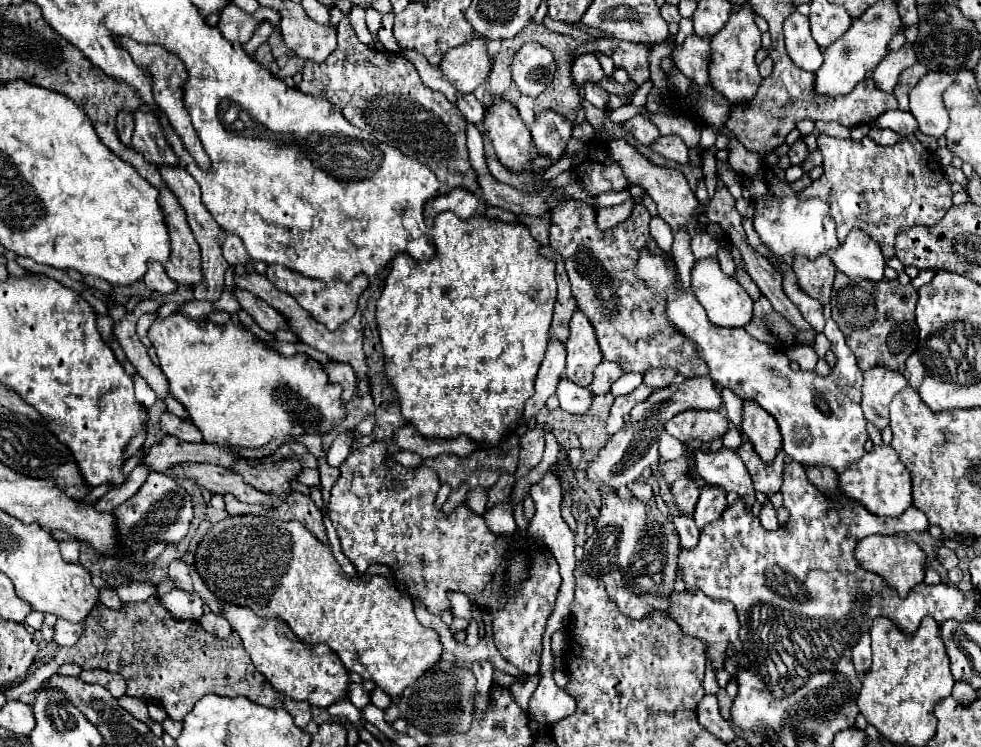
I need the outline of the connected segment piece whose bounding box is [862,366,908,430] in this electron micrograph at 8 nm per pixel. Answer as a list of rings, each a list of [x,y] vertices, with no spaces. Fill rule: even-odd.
[[[874,370],[864,372],[864,388],[862,388],[862,410],[864,418],[876,426],[876,430],[884,430],[890,422],[888,406],[896,392],[906,388],[902,374],[892,374],[888,370]]]

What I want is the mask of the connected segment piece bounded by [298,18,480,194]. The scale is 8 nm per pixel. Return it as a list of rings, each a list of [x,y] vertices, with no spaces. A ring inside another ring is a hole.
[[[348,18],[340,20],[340,24],[338,24],[336,50],[320,64],[306,62],[302,74],[304,74],[302,82],[298,84],[300,92],[312,94],[318,98],[326,98],[328,102],[340,106],[344,118],[348,118],[348,122],[352,122],[354,126],[364,128],[370,134],[376,134],[376,138],[380,138],[382,142],[388,142],[390,146],[396,146],[400,152],[424,162],[424,166],[428,166],[436,174],[442,194],[448,194],[454,188],[464,188],[474,194],[480,190],[476,172],[472,170],[472,166],[468,162],[466,120],[464,120],[462,112],[456,106],[452,106],[442,92],[436,92],[436,90],[430,90],[428,86],[424,86],[424,82],[420,80],[412,62],[408,62],[406,58],[400,58],[396,54],[376,52],[376,50],[372,50],[372,46],[362,44],[356,38]]]

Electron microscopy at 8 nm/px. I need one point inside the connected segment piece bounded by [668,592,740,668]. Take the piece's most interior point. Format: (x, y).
(714, 622)

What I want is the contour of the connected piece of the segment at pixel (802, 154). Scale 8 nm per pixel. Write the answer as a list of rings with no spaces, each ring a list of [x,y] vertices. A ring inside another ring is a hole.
[[[798,138],[792,146],[790,146],[790,152],[788,152],[788,158],[790,158],[790,164],[800,164],[804,158],[808,156],[808,150],[806,150],[806,144],[802,138]]]

